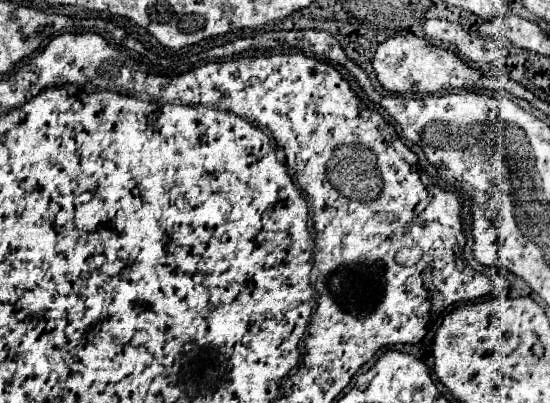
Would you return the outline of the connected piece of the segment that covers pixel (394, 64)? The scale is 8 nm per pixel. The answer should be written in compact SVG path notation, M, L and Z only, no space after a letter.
M414 34L392 36L386 42L382 42L374 50L372 68L374 68L382 88L386 92L394 92L394 94L406 94L406 92L432 94L432 92L454 90L454 88L490 88L490 90L508 90L518 98L530 96L530 92L526 88L522 88L518 82L512 82L506 76L500 76L500 78L490 78L490 76L482 76L482 74L478 76L478 70L472 70L470 66L466 66L450 50L430 46L430 44L426 44L426 40L416 38Z

